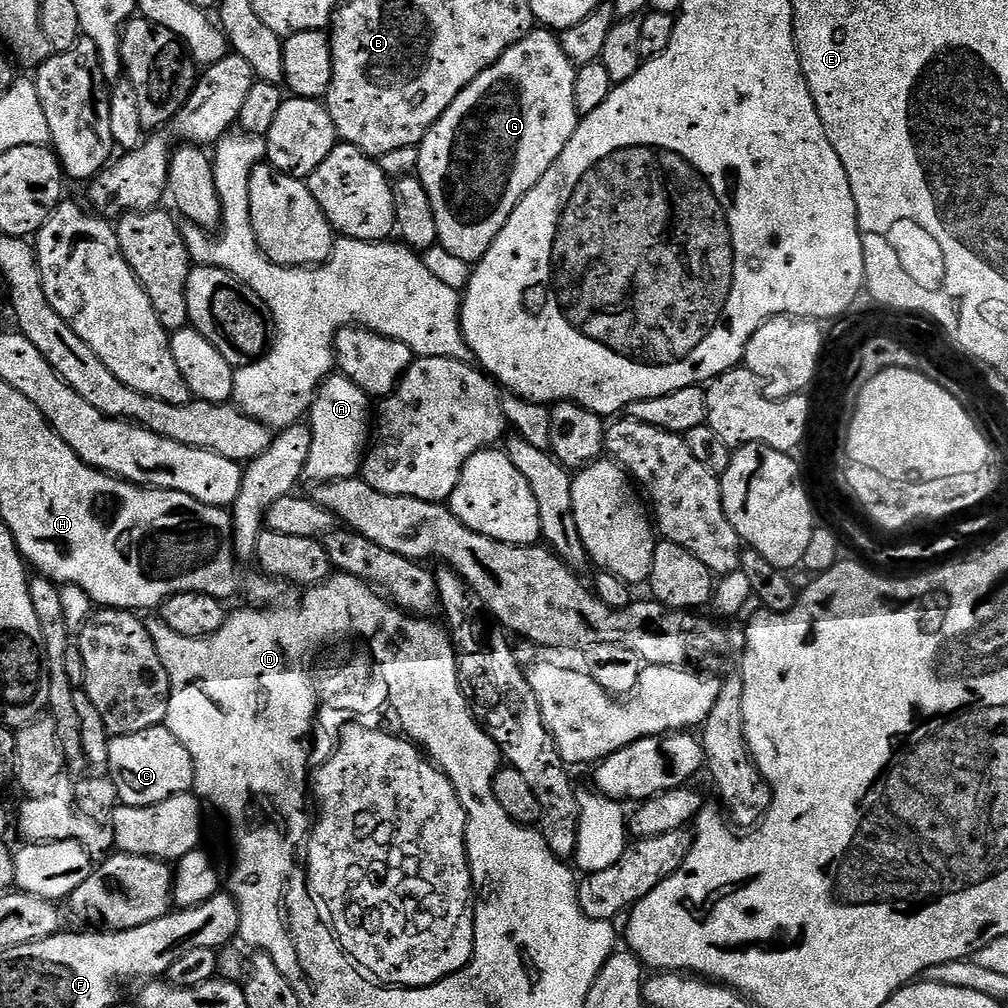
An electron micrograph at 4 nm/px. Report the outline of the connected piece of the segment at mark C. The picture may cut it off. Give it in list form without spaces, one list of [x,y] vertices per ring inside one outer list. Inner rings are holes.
[[[166,726],[138,730],[138,734],[109,739],[107,775],[118,786],[120,803],[126,806],[154,806],[183,792],[191,793],[196,782],[196,767],[182,742]]]

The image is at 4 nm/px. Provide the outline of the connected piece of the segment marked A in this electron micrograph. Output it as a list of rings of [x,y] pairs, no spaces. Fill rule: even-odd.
[[[333,374],[320,385],[310,409],[310,458],[306,458],[303,479],[311,482],[359,477],[370,444],[370,397],[349,376]]]

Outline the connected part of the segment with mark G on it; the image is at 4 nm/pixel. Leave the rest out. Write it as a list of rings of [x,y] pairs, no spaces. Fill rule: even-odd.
[[[533,30],[523,36],[514,46],[507,48],[489,68],[482,70],[482,74],[478,74],[478,78],[474,78],[474,82],[470,82],[470,86],[466,86],[466,90],[462,90],[462,94],[458,94],[458,98],[454,98],[454,102],[450,102],[450,106],[442,114],[442,118],[438,118],[438,122],[434,122],[434,126],[430,126],[430,130],[420,141],[418,151],[415,153],[417,156],[414,172],[419,176],[422,186],[426,186],[426,194],[430,194],[430,206],[434,206],[434,222],[438,226],[439,247],[450,250],[450,254],[454,254],[454,258],[462,258],[469,266],[475,265],[477,260],[481,260],[486,254],[486,250],[490,250],[494,238],[498,238],[502,226],[506,226],[510,214],[516,209],[521,198],[542,179],[546,170],[550,170],[550,166],[554,166],[558,154],[562,154],[562,150],[566,150],[566,142],[570,142],[574,130],[582,119],[574,106],[576,69],[577,65],[573,64],[570,58],[566,58],[559,39],[551,31]]]

